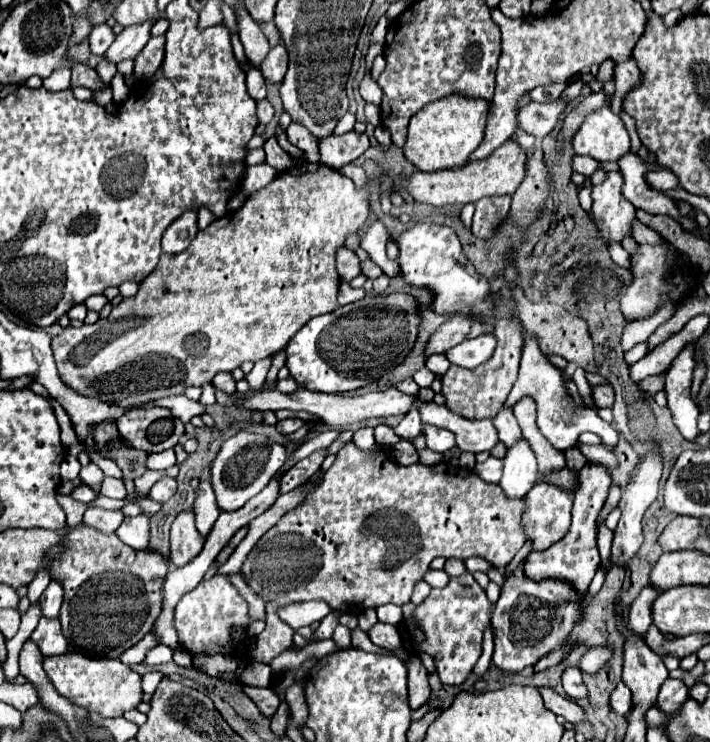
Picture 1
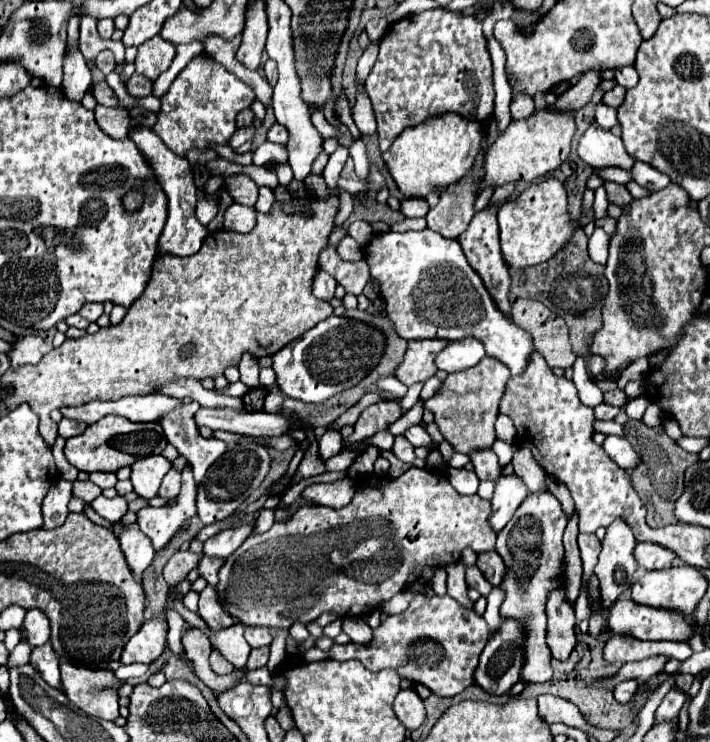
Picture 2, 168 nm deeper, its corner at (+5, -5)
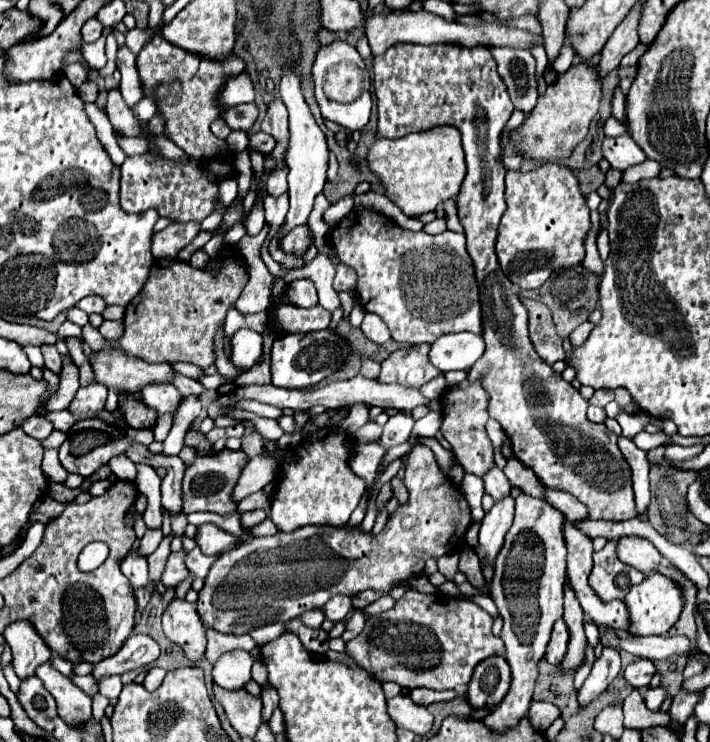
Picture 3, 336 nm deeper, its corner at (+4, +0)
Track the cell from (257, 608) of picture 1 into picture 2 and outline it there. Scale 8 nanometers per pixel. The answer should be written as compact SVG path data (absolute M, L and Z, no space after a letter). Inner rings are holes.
M204 556L204 558L200 560L200 564L198 564L198 568L200 568L200 576L204 576L204 578L208 580L208 584L216 586L216 582L218 582L218 570L220 570L222 564L224 564L224 560Z

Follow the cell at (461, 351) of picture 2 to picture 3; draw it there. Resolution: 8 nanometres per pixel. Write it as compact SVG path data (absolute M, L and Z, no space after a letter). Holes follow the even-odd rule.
M447 333L439 337L429 351L431 363L447 373L447 371L467 371L473 363L485 353L485 343L481 335L475 333Z

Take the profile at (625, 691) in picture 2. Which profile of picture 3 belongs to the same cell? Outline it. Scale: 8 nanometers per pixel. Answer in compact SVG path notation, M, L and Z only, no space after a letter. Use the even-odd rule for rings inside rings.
M639 659L639 661L635 661L635 663L631 663L627 669L625 669L625 679L633 685L633 687L637 687L637 689L641 689L641 687L647 687L649 685L649 681L651 681L651 677L655 675L655 663L653 661L649 661L649 659Z

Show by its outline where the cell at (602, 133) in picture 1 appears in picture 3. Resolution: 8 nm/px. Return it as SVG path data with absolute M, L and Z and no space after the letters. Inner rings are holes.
M629 133L619 137L607 137L603 141L603 157L611 163L613 169L619 169L619 171L625 171L647 159L645 151L633 141Z

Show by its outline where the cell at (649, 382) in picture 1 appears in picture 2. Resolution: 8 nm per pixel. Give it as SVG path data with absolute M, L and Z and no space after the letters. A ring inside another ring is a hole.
M610 390L604 394L604 402L606 404L612 404L612 406L624 406L626 404L626 394L624 390Z

